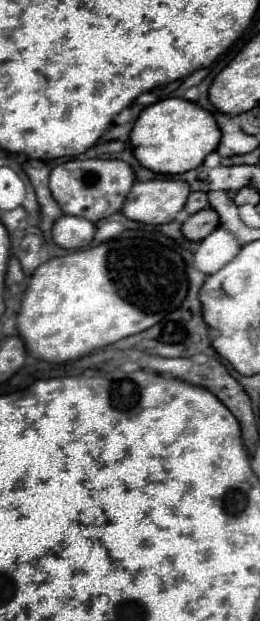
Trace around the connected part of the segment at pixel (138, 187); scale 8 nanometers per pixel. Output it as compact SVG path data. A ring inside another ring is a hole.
M153 178L135 182L131 188L123 214L145 224L167 224L183 210L191 188L185 180Z

